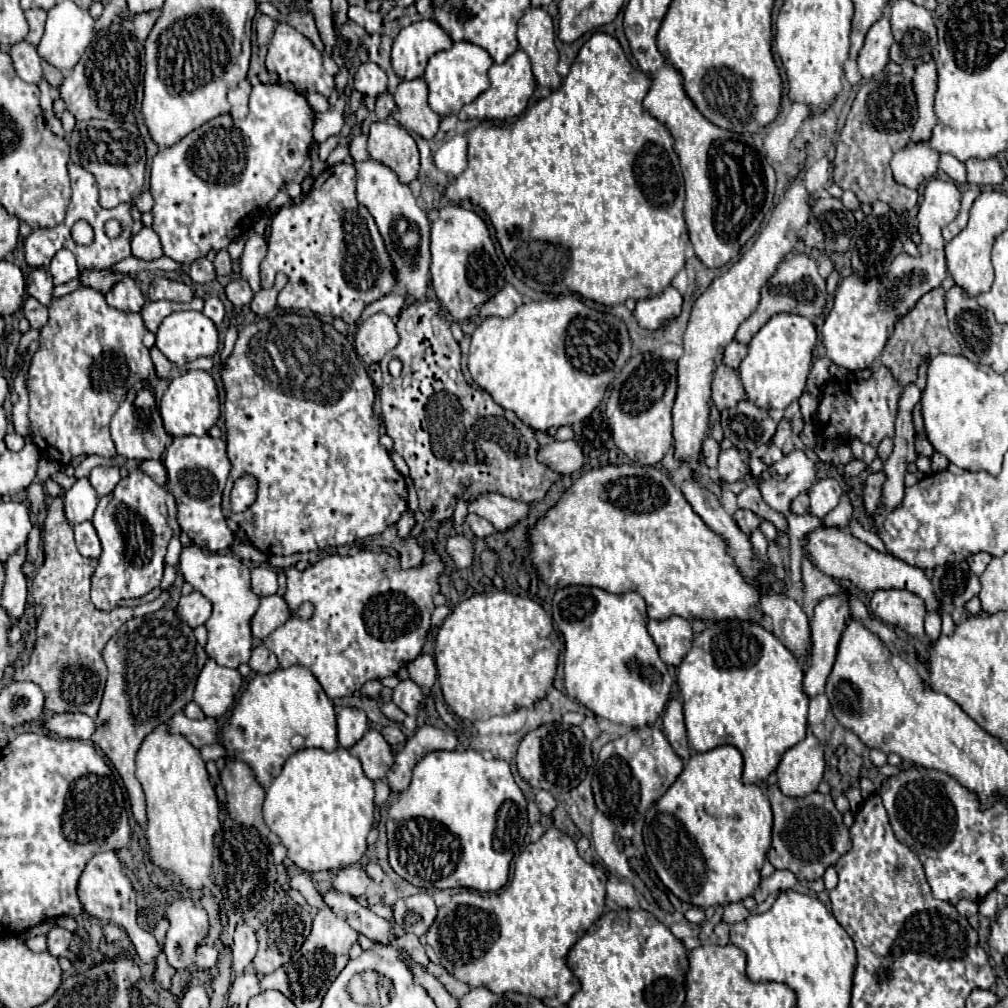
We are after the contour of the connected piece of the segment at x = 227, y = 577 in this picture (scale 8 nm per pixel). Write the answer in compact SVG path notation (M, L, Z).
M186 545L180 553L178 571L186 583L190 583L212 603L212 615L206 621L208 657L212 657L218 665L232 669L236 669L240 663L248 663L252 653L250 619L260 603L260 599L250 591L250 569L232 553L204 553L198 545Z

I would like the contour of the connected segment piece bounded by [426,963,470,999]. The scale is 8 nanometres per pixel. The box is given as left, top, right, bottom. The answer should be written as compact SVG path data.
M428 963L428 967L426 967L428 971L430 971L430 975L434 975L442 985L444 985L444 989L452 995L452 997L456 997L456 999L460 999L462 995L466 995L468 991L470 991L470 987L466 985L466 983L462 983L462 981L456 981L444 967L440 967L440 965L436 965L436 963Z

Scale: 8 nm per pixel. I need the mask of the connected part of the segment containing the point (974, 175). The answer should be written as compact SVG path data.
M996 157L990 159L968 159L966 163L966 179L976 185L1000 185L1004 181L1004 171Z

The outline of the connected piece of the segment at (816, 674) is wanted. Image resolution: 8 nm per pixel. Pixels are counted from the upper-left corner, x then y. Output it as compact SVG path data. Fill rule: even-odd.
M842 595L824 597L816 605L814 619L810 623L810 655L808 655L808 667L804 671L804 693L808 697L814 697L818 693L824 693L824 685L826 685L826 679L828 679L828 675L832 671L840 637L842 637L842 631L846 627L846 621L850 619L850 615L852 615L850 613L850 605L848 605L846 597L842 597Z

